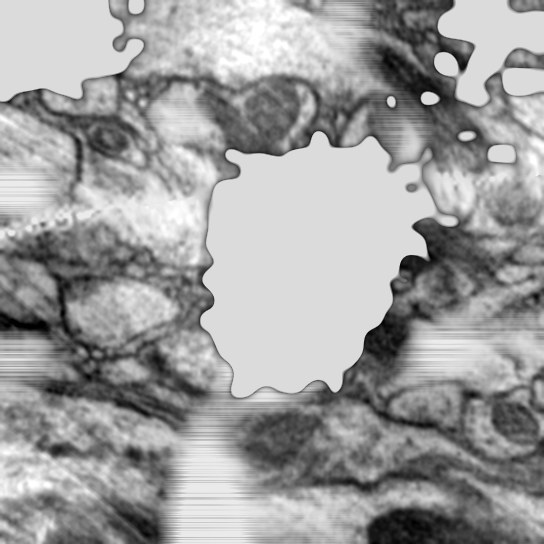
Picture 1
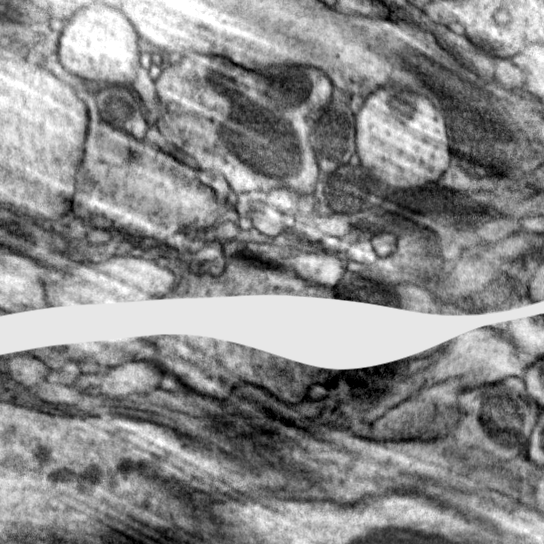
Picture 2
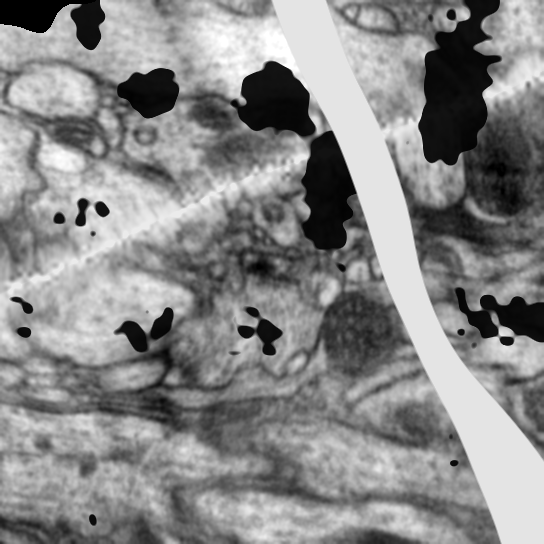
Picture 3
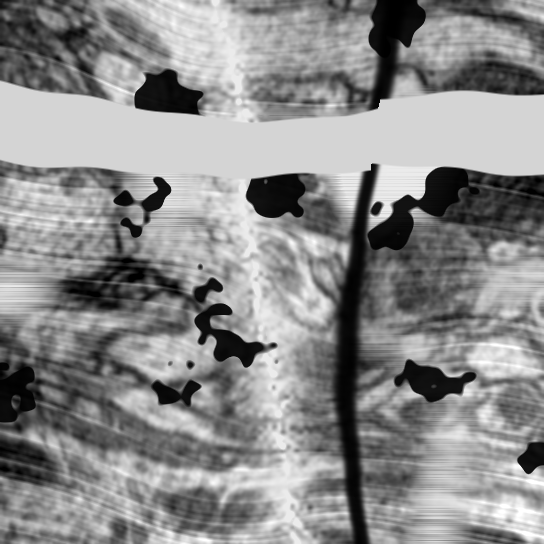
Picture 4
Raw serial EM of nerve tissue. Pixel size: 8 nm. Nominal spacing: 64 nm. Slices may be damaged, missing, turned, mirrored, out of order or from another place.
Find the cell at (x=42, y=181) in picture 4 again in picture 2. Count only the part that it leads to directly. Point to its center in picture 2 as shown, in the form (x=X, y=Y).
(x=31, y=135)

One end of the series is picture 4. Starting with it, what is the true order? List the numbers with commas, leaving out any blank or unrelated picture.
4, 3, 2, 1

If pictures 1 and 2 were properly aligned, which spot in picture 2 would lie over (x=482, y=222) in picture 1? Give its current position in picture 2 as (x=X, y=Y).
(x=453, y=179)

